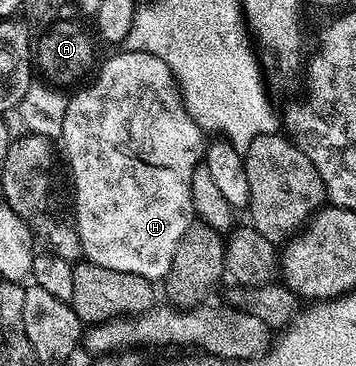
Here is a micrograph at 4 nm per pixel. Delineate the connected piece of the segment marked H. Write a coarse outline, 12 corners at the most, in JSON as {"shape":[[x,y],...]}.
{"shape":[[127,49],[69,98],[87,262],[160,281],[206,135]]}

